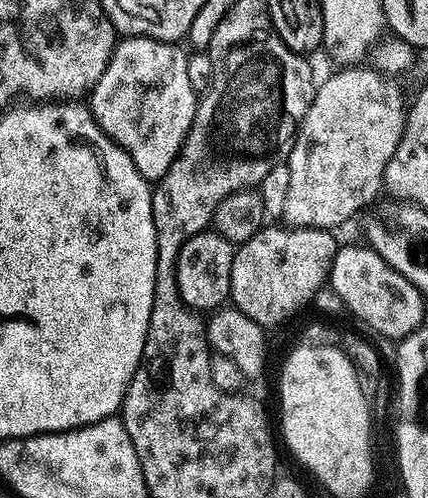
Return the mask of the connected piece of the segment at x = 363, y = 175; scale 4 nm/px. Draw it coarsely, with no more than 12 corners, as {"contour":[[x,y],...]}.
{"contour":[[377,68],[317,86],[288,158],[287,226],[379,200],[407,98]]}

